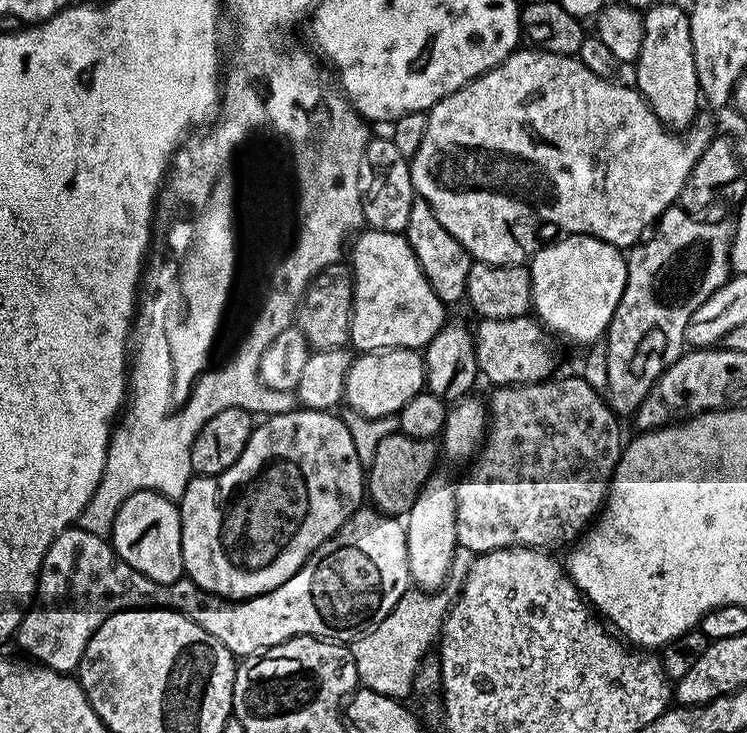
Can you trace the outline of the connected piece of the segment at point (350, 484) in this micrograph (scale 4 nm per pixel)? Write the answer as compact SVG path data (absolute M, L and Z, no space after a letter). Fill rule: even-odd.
M300 406L293 412L261 419L253 427L250 442L246 442L246 450L242 450L242 458L238 458L238 462L234 462L230 470L217 476L196 476L188 483L183 496L178 501L182 522L182 558L187 579L199 586L203 592L229 602L249 600L251 596L273 592L275 588L282 586L282 582L290 579L308 561L310 554L314 554L314 550L318 550L318 546L334 535L355 514L357 508L361 507L363 500L360 499L365 499L366 496L366 468L361 464L354 450L354 438L350 438L347 423L332 415L336 414L331 411L319 412L313 408Z

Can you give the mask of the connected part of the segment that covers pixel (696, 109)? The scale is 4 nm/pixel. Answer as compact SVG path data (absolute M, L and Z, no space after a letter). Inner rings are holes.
M656 2L643 13L643 18L642 50L634 62L634 87L665 128L683 134L696 123L702 105L698 70L694 66L694 42L690 42L688 12L676 4Z

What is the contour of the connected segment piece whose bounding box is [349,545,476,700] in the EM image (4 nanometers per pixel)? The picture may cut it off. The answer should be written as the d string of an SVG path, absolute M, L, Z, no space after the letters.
M457 545L446 581L441 587L430 593L421 587L410 586L395 604L394 610L378 626L349 643L361 687L397 700L406 700L413 688L424 698L437 697L441 693L443 684L439 659L423 658L431 646L433 649L439 641L445 618L451 615L455 604L461 599L471 577L474 560L476 554L472 550Z

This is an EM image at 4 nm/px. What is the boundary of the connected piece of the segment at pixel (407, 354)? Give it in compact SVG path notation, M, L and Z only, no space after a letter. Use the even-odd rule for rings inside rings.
M385 348L379 352L365 352L353 359L346 386L344 400L357 416L376 420L380 416L396 416L425 387L424 357L415 348Z

